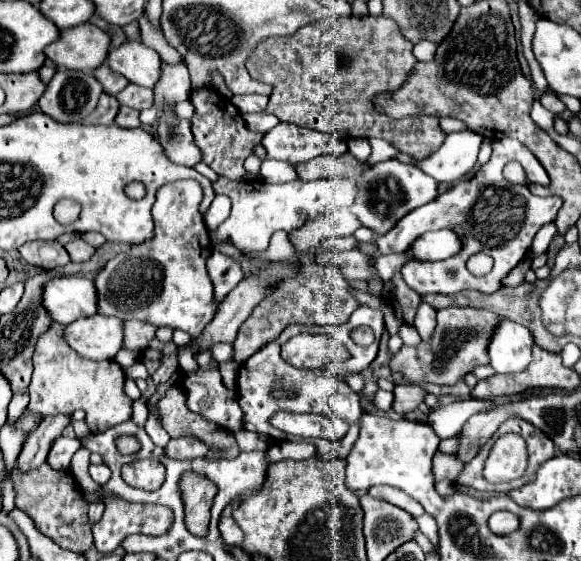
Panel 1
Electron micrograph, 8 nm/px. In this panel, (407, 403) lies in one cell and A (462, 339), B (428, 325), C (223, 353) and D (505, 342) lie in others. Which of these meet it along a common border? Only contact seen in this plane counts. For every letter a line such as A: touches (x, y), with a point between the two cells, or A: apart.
A: touches (410, 383)
B: apart
C: apart
D: apart

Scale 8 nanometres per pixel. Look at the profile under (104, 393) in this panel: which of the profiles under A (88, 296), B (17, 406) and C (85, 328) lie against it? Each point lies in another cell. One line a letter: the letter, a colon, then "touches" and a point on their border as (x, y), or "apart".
A: touches (59, 322)
B: touches (29, 398)
C: touches (79, 352)

